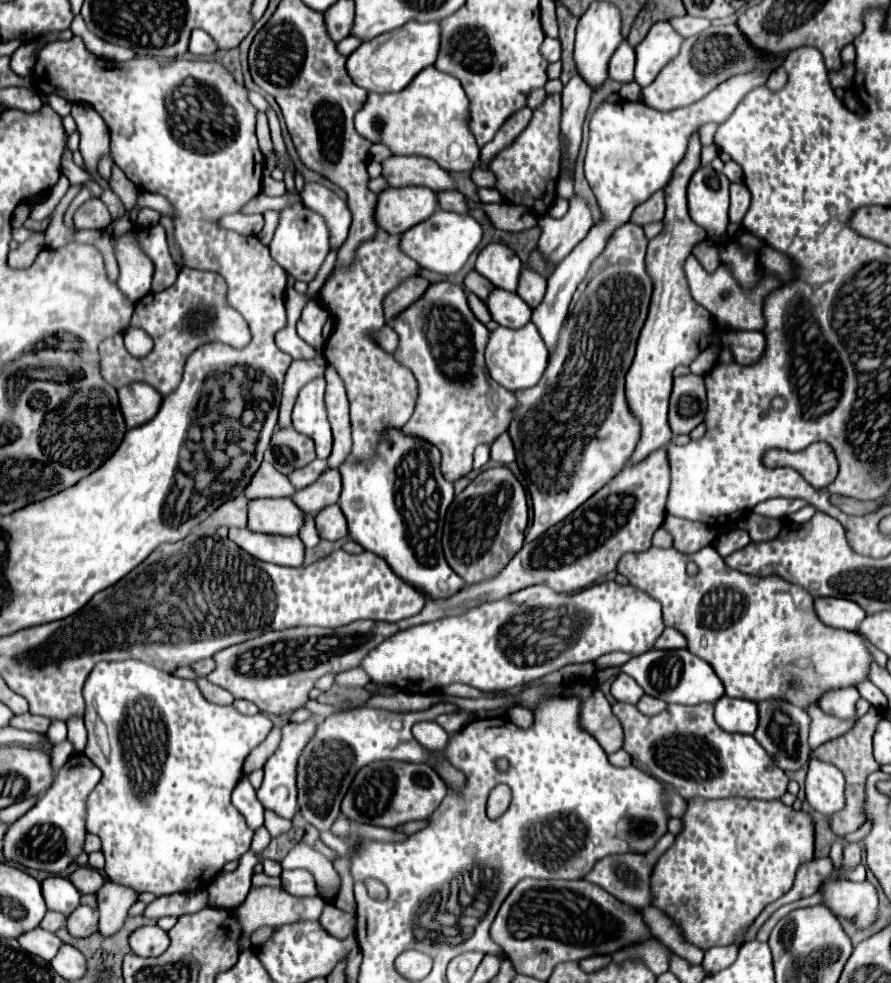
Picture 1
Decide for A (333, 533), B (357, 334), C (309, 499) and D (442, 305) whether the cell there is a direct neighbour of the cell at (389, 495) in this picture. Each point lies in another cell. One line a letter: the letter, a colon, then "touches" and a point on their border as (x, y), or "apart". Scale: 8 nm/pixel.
A: touches (345, 519)
B: touches (375, 449)
C: touches (341, 485)
D: touches (433, 446)

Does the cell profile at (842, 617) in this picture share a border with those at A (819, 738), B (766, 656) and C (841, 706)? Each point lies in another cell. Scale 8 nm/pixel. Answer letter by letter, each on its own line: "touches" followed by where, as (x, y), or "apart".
A: apart
B: touches (828, 624)
C: apart

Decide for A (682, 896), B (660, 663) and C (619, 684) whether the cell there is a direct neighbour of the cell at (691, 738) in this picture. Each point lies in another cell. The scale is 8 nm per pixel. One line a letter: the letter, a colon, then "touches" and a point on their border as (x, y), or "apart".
A: touches (733, 796)
B: touches (691, 705)
C: touches (625, 702)

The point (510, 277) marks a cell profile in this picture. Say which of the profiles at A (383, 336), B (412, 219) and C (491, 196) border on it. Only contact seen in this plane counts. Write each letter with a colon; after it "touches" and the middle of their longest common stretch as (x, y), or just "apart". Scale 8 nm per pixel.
A: apart
B: apart
C: apart

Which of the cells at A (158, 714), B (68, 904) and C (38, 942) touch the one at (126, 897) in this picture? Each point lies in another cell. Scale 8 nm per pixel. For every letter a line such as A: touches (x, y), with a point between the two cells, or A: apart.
A: touches (122, 884)
B: apart
C: apart

